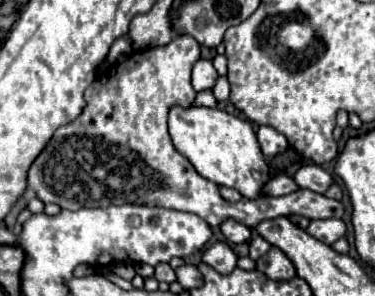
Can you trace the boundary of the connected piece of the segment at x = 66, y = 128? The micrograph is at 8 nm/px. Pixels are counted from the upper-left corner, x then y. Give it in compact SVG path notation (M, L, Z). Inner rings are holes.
M175 35L171 43L135 51L131 57L115 65L107 75L97 77L85 89L85 109L83 113L55 131L51 141L39 153L29 169L29 187L37 193L43 203L57 203L61 209L77 211L83 207L109 207L121 203L133 205L149 205L149 207L165 207L175 211L195 213L209 225L221 225L225 219L235 219L247 227L255 227L259 221L275 219L281 215L303 215L309 219L329 219L341 217L345 207L337 199L329 199L325 195L313 193L309 189L299 189L295 193L283 197L257 197L255 201L247 201L245 197L237 203L229 203L219 195L219 185L199 177L195 167L183 157L167 131L167 111L169 105L191 105L195 101L195 89L191 87L191 69L199 59L199 43L193 37Z

